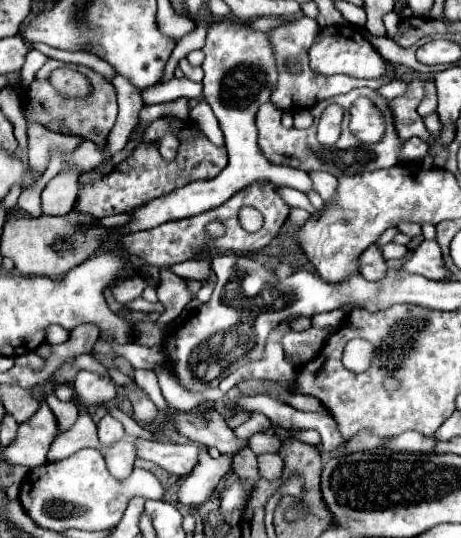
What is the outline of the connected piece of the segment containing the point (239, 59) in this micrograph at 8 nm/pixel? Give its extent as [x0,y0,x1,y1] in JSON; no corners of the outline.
[120,19,312,233]

